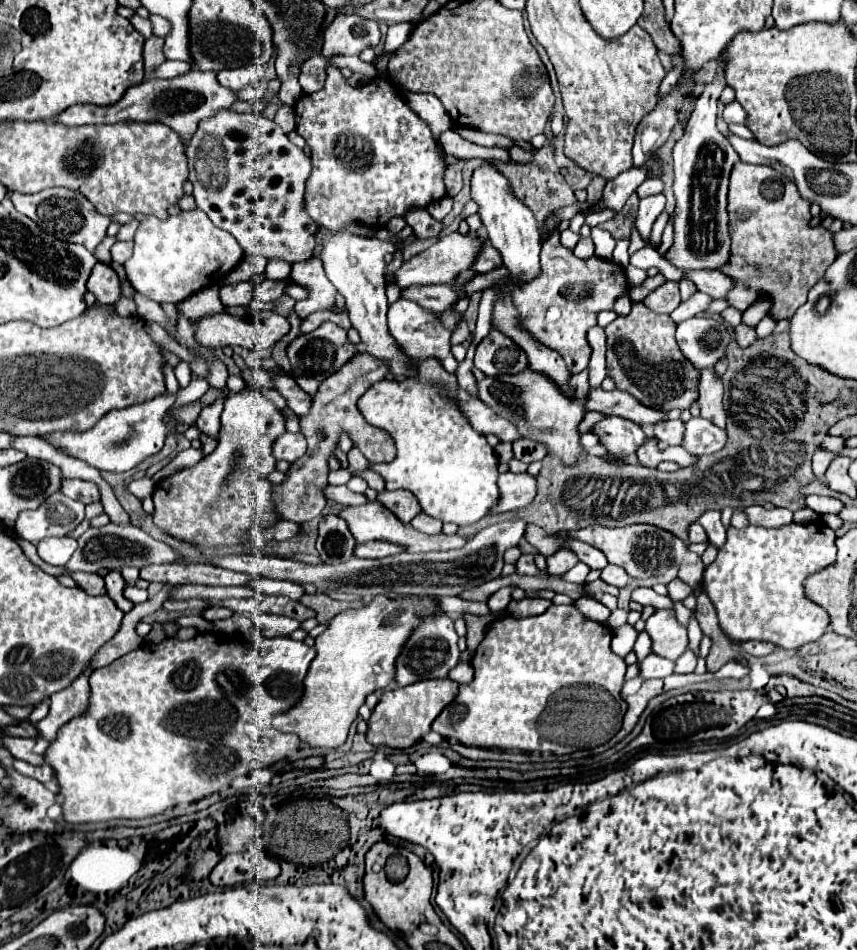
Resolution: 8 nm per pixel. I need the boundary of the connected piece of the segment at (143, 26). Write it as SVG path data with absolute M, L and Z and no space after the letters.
M134 14L132 18L130 18L130 24L144 36L144 38L148 38L148 36L152 36L152 24L150 24L150 20L146 20L146 18L140 18L138 14Z

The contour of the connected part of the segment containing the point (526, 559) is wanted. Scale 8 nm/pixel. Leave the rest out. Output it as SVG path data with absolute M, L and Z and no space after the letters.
M522 554L522 556L520 556L520 560L518 560L518 570L516 570L516 572L518 572L518 574L528 574L528 576L540 576L540 574L548 576L546 572L538 572L538 570L536 570L533 554Z

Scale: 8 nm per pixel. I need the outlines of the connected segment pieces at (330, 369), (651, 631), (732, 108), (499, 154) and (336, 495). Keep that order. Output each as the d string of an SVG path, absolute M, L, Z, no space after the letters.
M324 322L312 334L298 336L288 346L288 358L290 358L290 364L292 364L292 374L296 374L296 376L312 376L316 380L328 378L330 374L340 370L340 366L344 366L348 362L348 358L352 360L356 354L358 354L358 346L348 340L344 328L340 328L340 326L332 324L332 322Z
M656 610L646 620L646 632L652 638L652 652L676 660L688 648L688 632L676 622L672 610Z
M736 100L730 102L730 104L726 104L726 108L724 108L724 120L726 122L744 124L744 108Z
M446 130L444 134L438 136L438 140L440 140L440 146L444 148L444 152L446 152L446 154L452 154L452 156L456 156L456 158L510 160L507 150L499 147L488 148L486 146L472 144L472 142L464 140L460 134L456 134L454 130Z
M326 484L326 486L324 486L324 496L326 496L326 500L340 502L340 504L344 504L344 506L356 506L356 504L368 502L368 500L364 498L364 494L354 494L354 492L350 492L346 486L332 486L332 484Z

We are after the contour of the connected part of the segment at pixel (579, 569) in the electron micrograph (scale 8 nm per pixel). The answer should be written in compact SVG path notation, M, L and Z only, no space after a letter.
M578 562L572 570L568 570L566 574L562 574L560 578L562 578L562 580L566 580L566 582L576 582L576 584L582 584L588 572L590 572L590 570L588 570L588 566L584 566L582 562Z

